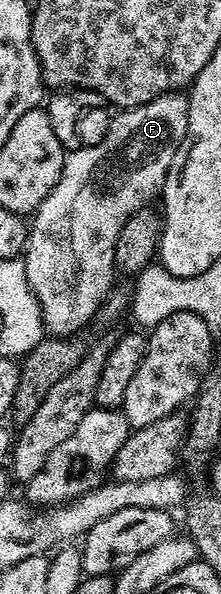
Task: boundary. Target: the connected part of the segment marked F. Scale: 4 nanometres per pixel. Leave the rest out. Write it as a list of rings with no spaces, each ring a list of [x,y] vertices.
[[[181,91],[164,93],[134,109],[122,109],[116,115],[118,117],[110,123],[109,130],[102,135],[101,141],[95,142],[94,145],[89,145],[89,143],[82,144],[80,149],[72,150],[72,152],[66,156],[65,166],[61,172],[60,179],[47,195],[47,199],[43,199],[43,203],[31,217],[31,228],[27,233],[27,248],[23,253],[25,270],[27,271],[27,283],[31,287],[35,299],[39,303],[41,314],[45,320],[46,330],[48,330],[50,334],[58,337],[80,334],[80,329],[83,328],[88,321],[92,322],[94,318],[96,318],[101,304],[114,288],[115,282],[113,282],[113,273],[115,274],[115,270],[117,269],[117,264],[115,263],[115,243],[119,243],[119,231],[123,231],[123,223],[127,223],[127,219],[131,219],[131,215],[135,215],[141,209],[146,208],[146,206],[150,204],[149,200],[151,200],[152,197],[154,200],[154,198],[160,194],[162,187],[165,186],[165,176],[171,167],[171,159],[175,159],[175,151],[179,147],[179,143],[183,143],[183,139],[187,135],[189,99],[188,96]]]

